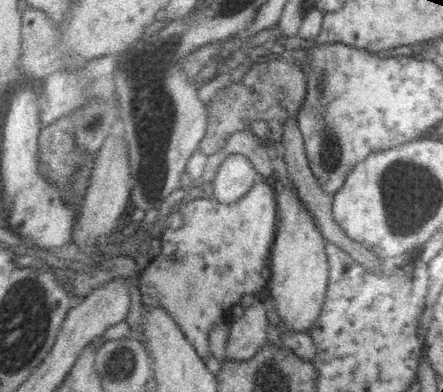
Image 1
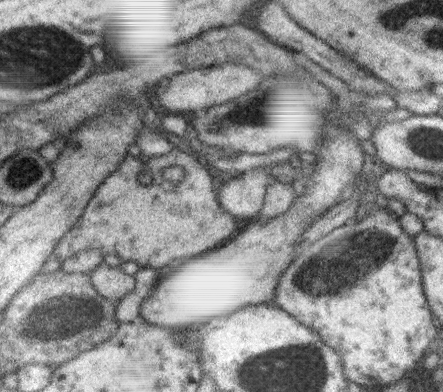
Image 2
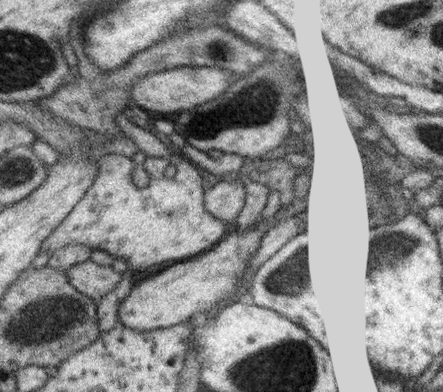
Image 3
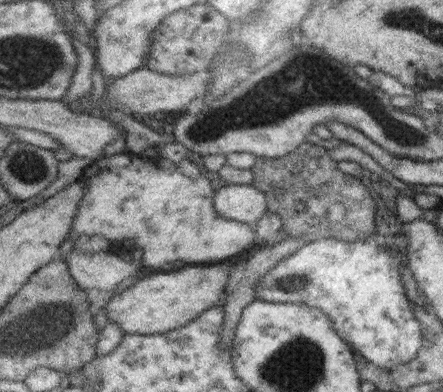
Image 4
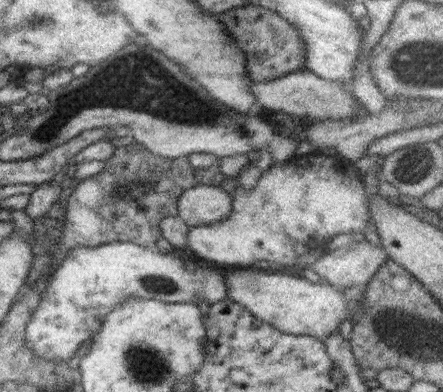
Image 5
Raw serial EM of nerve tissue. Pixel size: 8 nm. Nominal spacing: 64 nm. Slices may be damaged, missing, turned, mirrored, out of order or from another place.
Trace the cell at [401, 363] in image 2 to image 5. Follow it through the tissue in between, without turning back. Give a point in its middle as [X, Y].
[90, 281]

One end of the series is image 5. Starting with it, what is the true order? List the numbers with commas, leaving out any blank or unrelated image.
5, 4, 1, 3, 2

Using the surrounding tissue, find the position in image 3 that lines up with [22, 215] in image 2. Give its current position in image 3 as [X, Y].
[6, 216]

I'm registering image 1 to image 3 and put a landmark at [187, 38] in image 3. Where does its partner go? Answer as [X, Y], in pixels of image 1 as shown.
[69, 147]

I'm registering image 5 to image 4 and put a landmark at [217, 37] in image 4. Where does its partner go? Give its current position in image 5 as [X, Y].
[225, 37]

